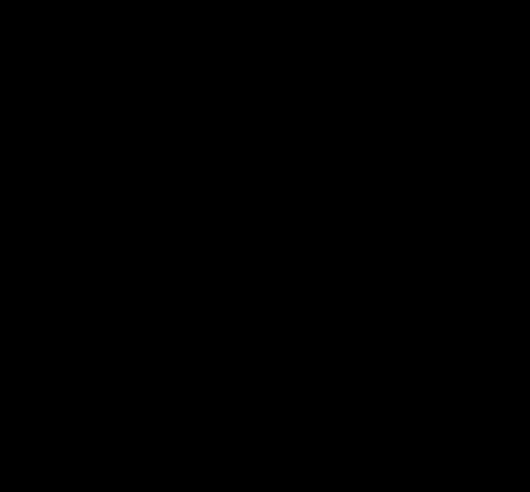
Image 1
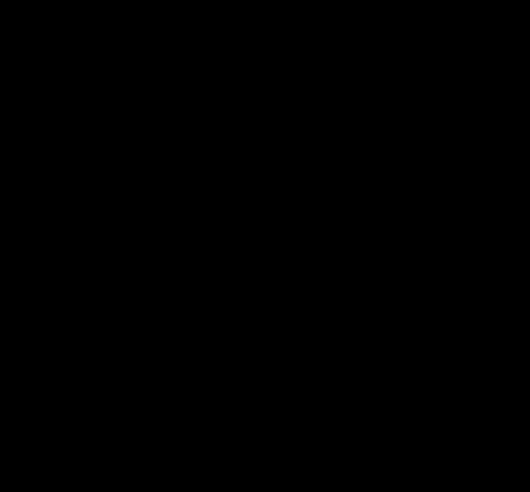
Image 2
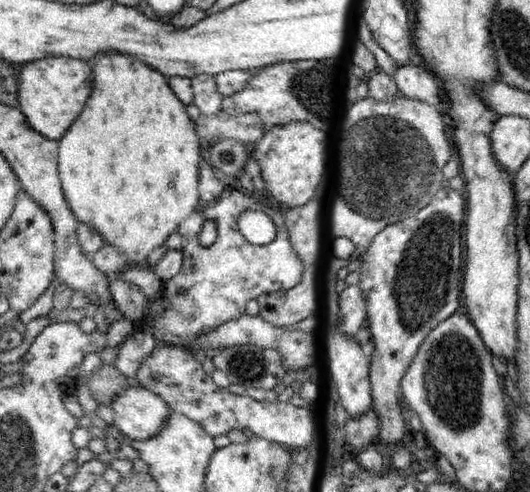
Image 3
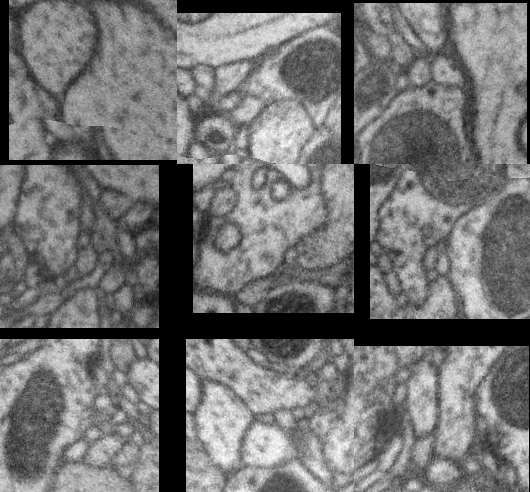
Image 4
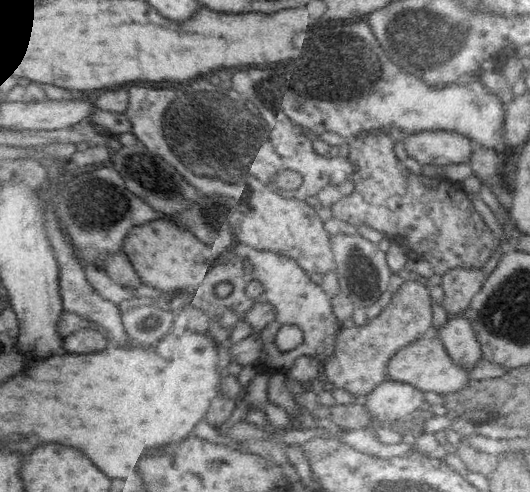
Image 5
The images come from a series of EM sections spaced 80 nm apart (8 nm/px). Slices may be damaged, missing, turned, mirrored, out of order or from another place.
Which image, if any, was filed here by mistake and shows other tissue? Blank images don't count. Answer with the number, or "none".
none

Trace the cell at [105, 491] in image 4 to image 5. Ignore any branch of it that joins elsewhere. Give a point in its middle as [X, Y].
[512, 486]

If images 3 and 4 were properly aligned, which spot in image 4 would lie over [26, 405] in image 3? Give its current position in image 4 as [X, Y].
[55, 375]

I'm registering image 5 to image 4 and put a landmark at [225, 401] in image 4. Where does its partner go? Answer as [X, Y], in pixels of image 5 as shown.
[418, 357]

